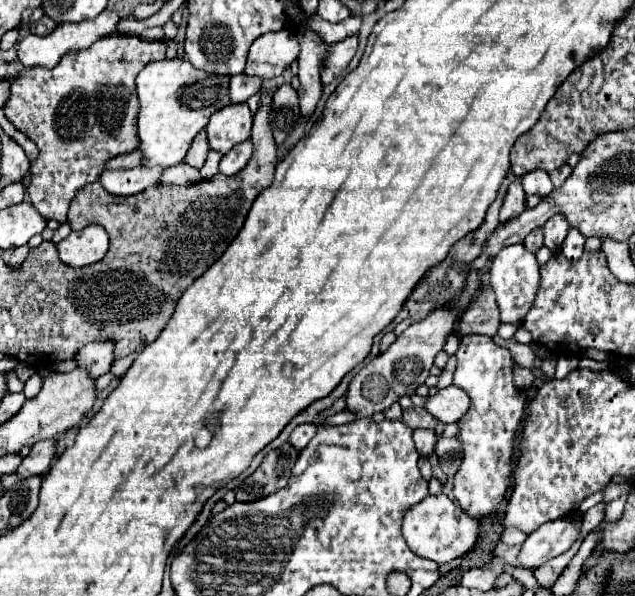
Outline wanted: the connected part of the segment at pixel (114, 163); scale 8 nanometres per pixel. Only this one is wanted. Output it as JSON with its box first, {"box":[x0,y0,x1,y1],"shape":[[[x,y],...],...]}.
{"box":[105,149,142,169],"shape":[[[138,149],[125,155],[119,155],[110,159],[105,164],[105,169],[135,168],[140,166],[142,153]]]}

